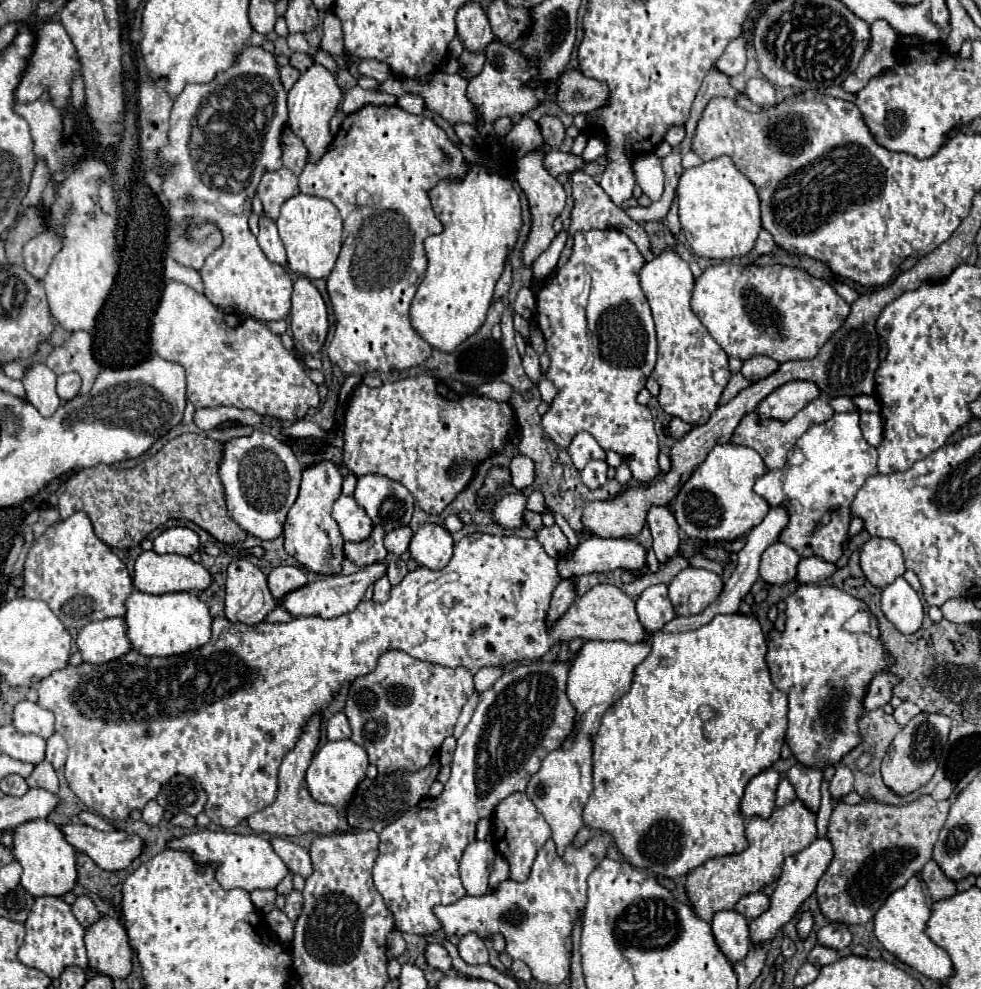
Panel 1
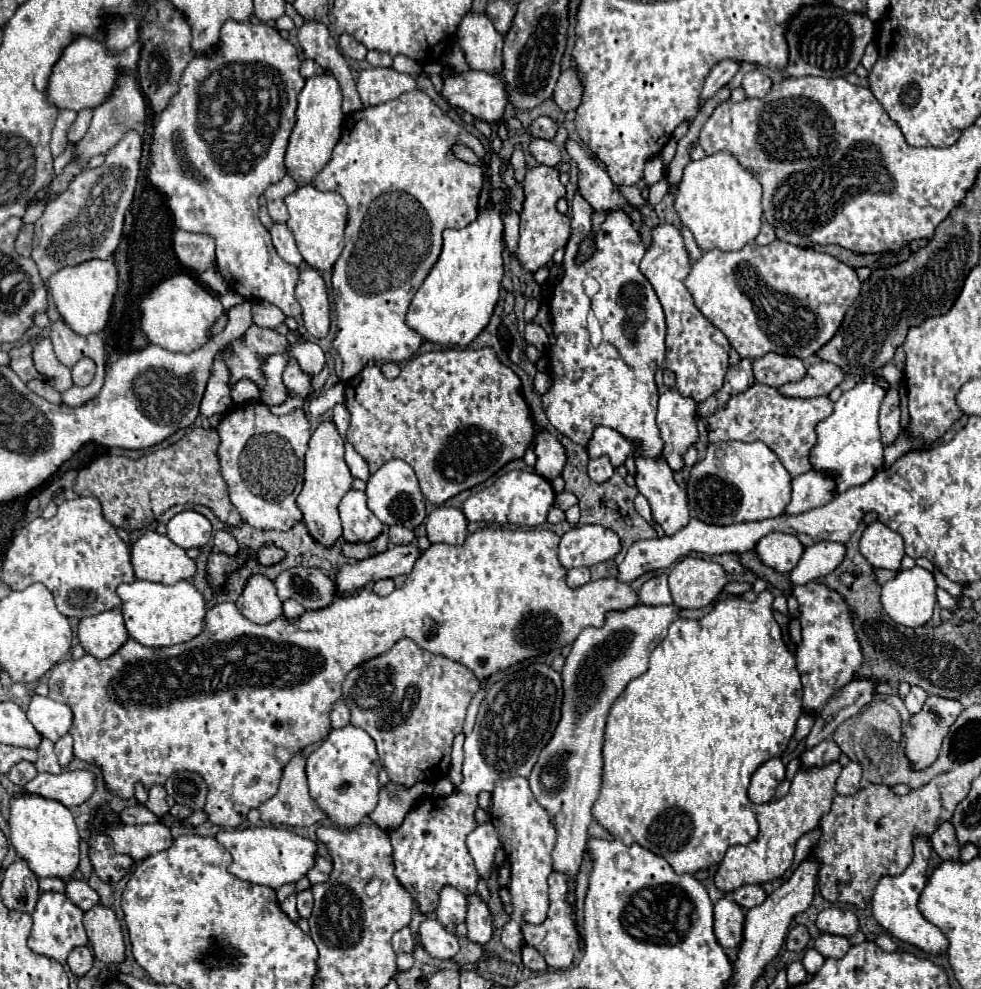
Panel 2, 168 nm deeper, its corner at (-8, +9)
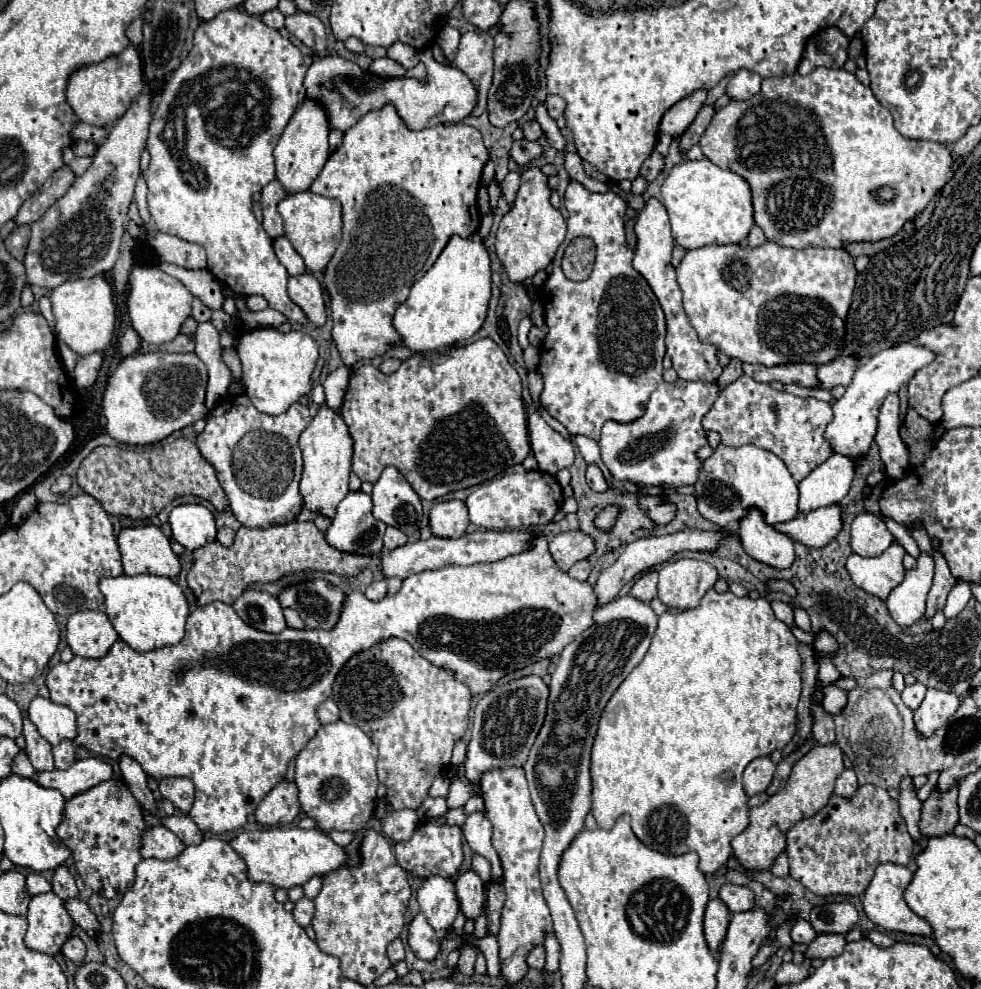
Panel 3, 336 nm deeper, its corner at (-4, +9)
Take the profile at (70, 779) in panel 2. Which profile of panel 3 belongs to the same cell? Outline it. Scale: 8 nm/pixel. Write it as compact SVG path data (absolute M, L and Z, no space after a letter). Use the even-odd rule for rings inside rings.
M82 759L64 771L54 769L50 773L38 773L34 781L42 787L58 789L64 799L72 799L108 779L112 779L112 767L106 761Z

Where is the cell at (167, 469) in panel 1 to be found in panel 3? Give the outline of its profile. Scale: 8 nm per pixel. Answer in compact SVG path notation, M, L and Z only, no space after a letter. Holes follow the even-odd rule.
M180 437L162 447L130 451L122 447L98 447L80 465L78 485L100 501L108 515L124 515L128 519L148 519L158 515L178 497L194 495L210 501L216 511L224 511L228 501L216 479L214 467L200 455L194 441Z

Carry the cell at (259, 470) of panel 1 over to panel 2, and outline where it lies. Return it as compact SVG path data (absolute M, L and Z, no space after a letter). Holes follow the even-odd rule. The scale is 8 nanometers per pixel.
M248 403L242 407L236 407L232 413L226 413L224 419L216 427L220 435L218 445L218 461L222 477L230 491L232 505L240 511L242 519L250 523L256 529L276 529L276 531L288 531L298 521L302 521L302 511L296 505L296 497L304 483L304 453L310 439L310 423L302 409L296 409L286 415L274 415L264 403Z

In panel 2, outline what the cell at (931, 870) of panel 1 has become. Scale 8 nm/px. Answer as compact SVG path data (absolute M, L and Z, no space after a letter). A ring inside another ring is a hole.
M942 823L934 833L932 833L932 847L940 855L940 859L960 859L960 845L956 839L956 831L952 823Z

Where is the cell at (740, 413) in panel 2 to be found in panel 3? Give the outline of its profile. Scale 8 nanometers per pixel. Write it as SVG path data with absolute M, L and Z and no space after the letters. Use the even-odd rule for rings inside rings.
M742 375L724 391L720 391L716 403L704 415L704 431L720 433L724 445L740 447L752 443L778 455L790 469L794 481L802 481L812 469L822 465L832 449L824 439L824 429L832 421L830 403L818 399L802 399L786 391L776 391L768 383L758 383L748 375Z

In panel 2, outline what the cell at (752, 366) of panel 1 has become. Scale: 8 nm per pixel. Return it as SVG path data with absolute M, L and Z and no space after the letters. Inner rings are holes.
M768 353L752 361L752 371L758 383L780 387L788 381L800 381L806 375L806 367L798 357L786 357L778 353Z

